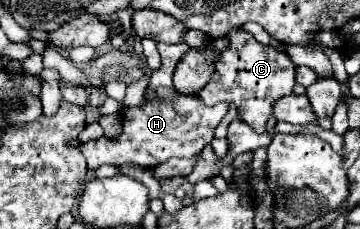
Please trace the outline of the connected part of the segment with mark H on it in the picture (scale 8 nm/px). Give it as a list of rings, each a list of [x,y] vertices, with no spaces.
[[[178,94],[176,98],[162,100],[162,98],[148,98],[142,106],[124,108],[122,116],[122,134],[116,138],[98,138],[80,144],[82,154],[86,156],[88,168],[96,170],[102,164],[138,164],[144,168],[154,168],[172,156],[176,158],[196,158],[198,150],[210,144],[214,139],[214,128],[226,116],[228,106],[216,104],[206,106],[200,96],[186,96]]]

